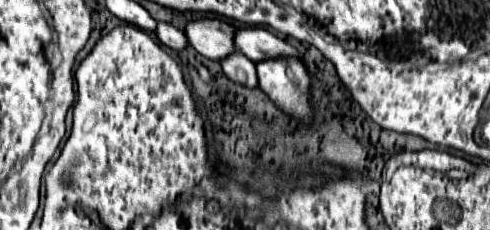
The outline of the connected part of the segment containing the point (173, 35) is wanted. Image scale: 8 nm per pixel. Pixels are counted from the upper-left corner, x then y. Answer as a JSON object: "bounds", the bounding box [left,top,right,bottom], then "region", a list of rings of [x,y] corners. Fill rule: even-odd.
{"bounds":[156,22,188,52],"region":[[[158,22],[156,34],[158,34],[160,42],[166,44],[168,48],[172,48],[172,50],[180,52],[180,50],[188,48],[188,38],[184,38],[184,32],[174,28],[174,26],[170,26],[170,24],[166,24],[166,22]]]}

